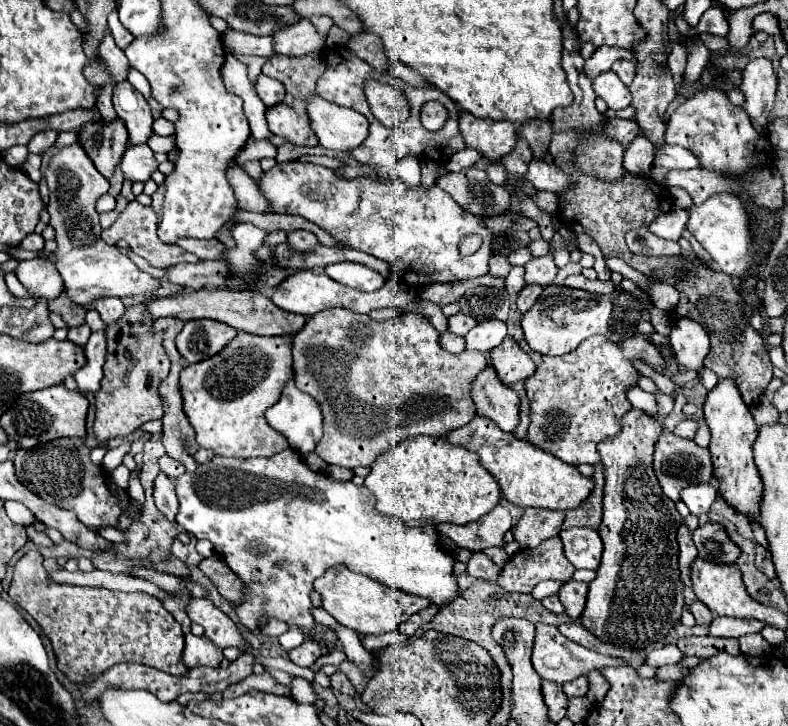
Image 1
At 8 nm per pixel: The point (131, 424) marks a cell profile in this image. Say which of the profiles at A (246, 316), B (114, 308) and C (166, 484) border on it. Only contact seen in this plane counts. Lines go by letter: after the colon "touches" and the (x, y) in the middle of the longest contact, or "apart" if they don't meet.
A: touches (149, 310)
B: touches (118, 317)
C: apart

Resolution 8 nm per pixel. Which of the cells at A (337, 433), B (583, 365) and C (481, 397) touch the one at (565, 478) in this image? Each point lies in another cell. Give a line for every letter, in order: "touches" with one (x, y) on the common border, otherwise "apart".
A: touches (459, 427)
B: touches (550, 453)
C: touches (495, 423)

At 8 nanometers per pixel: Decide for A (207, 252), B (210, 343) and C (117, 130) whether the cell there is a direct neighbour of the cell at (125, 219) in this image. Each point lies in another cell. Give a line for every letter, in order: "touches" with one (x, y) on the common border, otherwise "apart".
A: touches (188, 251)
B: apart
C: apart

